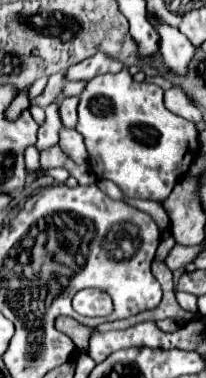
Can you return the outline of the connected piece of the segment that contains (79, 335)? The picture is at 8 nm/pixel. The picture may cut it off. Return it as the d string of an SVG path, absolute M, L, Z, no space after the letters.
M58 317L56 319L56 329L66 333L80 351L88 351L88 339L94 331L100 331L100 325L96 329L90 329L90 327L84 327L82 323L78 323L76 319L72 317Z

